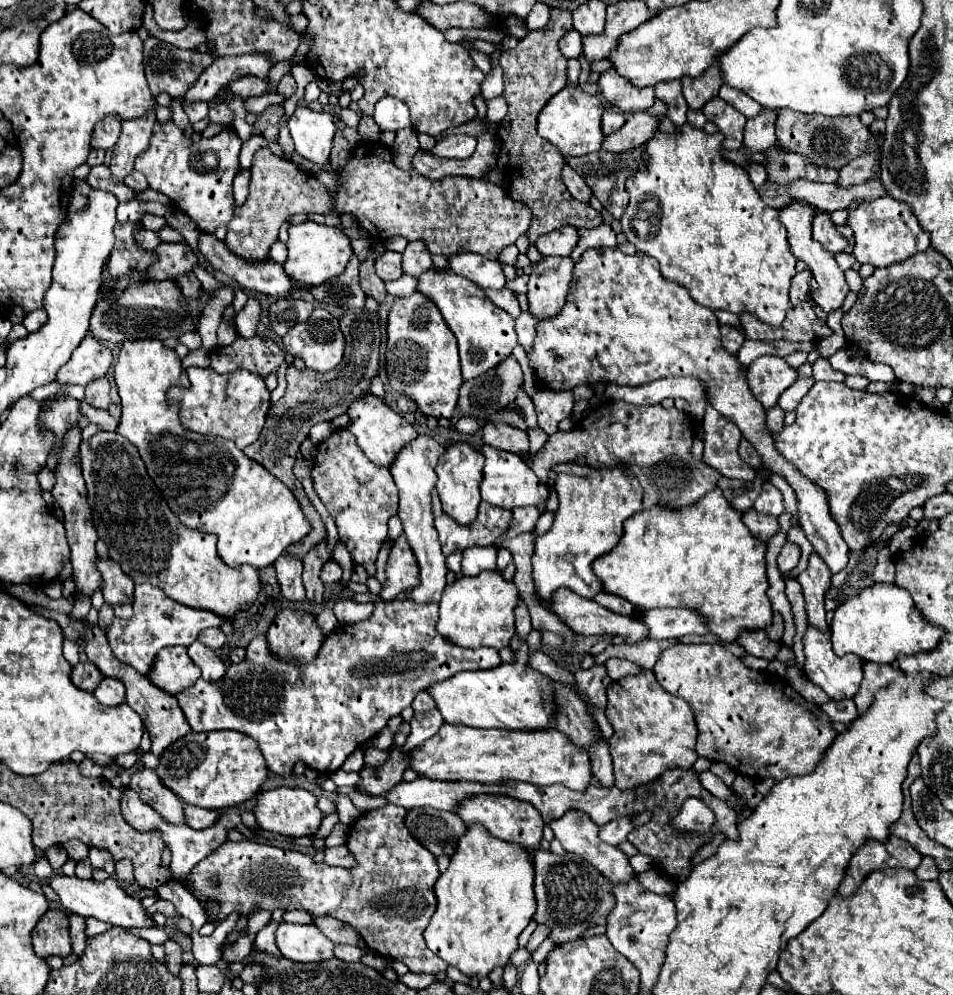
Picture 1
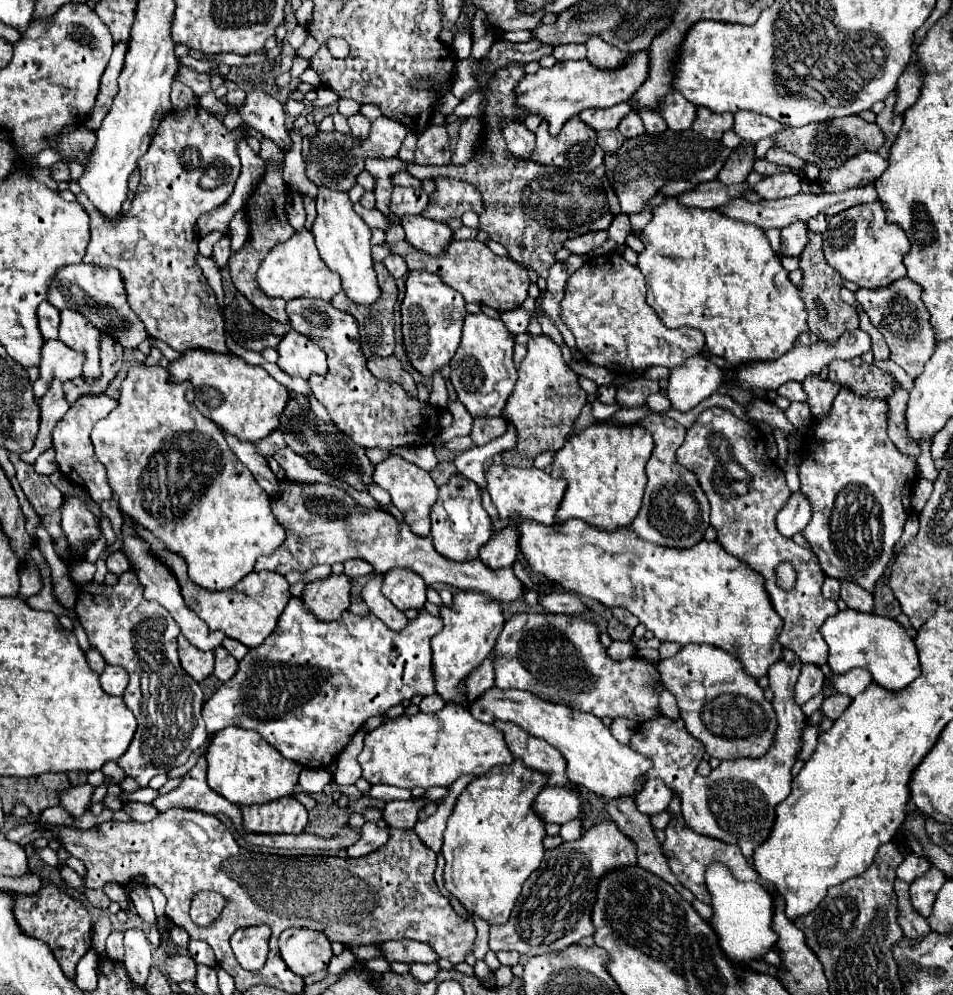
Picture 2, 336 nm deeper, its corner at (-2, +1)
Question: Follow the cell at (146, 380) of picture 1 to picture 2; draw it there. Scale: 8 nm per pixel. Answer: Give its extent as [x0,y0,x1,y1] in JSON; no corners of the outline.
[91,364,285,590]

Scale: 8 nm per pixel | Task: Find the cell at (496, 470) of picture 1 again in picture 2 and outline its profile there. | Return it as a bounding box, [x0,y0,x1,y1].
[487,454,565,524]

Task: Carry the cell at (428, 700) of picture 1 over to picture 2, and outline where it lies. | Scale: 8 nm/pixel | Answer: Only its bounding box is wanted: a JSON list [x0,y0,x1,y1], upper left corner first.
[465,652,495,702]

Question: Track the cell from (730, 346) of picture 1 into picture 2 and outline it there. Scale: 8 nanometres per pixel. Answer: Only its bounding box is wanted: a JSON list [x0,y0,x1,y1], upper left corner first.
[667,354,721,412]

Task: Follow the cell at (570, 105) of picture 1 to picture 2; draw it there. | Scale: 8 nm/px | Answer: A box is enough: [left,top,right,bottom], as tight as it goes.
[529,116,603,172]

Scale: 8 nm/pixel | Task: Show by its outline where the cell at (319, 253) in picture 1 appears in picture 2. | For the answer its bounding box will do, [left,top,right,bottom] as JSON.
[257,230,341,300]

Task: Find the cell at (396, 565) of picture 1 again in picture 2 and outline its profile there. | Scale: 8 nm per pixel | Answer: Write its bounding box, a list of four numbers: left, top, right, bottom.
[381,568,427,612]

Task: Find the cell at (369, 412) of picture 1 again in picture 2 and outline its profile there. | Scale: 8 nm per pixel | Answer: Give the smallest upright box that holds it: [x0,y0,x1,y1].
[373,456,437,538]

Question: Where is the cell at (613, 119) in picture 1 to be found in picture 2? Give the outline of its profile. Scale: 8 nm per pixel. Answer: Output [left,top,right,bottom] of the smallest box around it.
[617,110,645,138]

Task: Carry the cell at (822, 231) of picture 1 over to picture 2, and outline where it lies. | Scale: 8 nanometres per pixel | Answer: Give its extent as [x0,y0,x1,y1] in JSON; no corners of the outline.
[803,376,839,418]

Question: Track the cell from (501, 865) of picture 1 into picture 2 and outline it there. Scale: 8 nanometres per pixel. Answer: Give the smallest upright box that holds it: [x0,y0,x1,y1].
[443,758,547,924]

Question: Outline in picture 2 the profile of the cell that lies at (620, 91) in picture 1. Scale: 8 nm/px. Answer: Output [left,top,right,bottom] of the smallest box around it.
[579,102,631,132]

